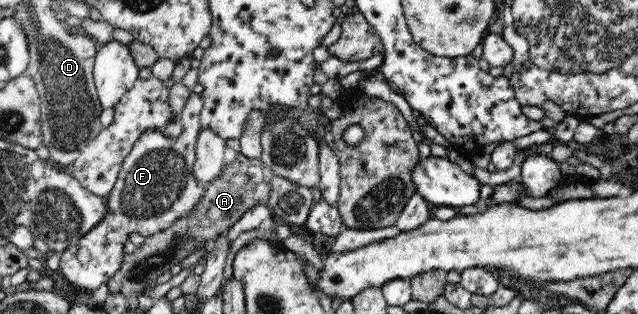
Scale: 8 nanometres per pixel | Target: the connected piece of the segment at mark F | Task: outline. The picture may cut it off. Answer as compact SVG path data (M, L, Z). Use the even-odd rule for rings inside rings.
M192 92L177 118L183 130L176 138L150 128L138 136L131 153L121 164L111 192L105 196L105 216L97 222L97 226L93 226L84 237L61 254L58 270L64 285L68 286L67 291L64 291L66 296L78 298L81 292L91 294L101 284L106 284L121 266L123 243L127 242L131 232L148 237L167 230L174 222L188 217L200 204L206 185L196 184L192 172L197 136L202 129L202 106L201 97Z

